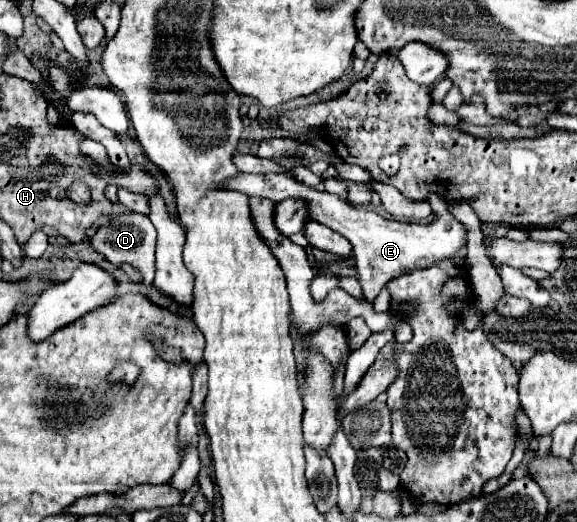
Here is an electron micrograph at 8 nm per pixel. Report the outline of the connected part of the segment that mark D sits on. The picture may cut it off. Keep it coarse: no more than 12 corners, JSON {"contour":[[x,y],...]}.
{"contour":[[125,213],[91,245],[111,263],[131,263],[153,283],[155,227]]}

